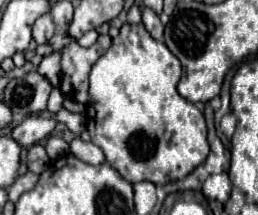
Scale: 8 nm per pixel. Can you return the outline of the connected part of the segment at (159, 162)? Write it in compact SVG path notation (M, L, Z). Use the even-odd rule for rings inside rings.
M124 23L120 27L120 33L112 39L112 47L92 67L88 131L92 143L96 143L104 151L108 163L130 183L152 181L154 185L164 185L168 181L184 179L198 165L202 165L210 153L204 115L176 91L180 77L180 61L162 41L156 41L142 23Z

